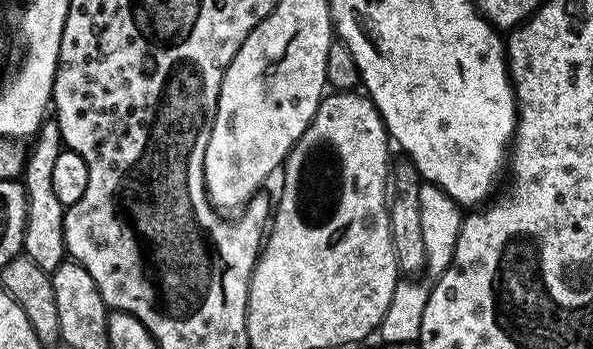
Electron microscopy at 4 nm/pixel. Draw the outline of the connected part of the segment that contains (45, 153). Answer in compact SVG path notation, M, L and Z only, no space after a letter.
M45 120L31 139L30 149L24 160L24 173L22 185L28 197L28 215L24 225L24 248L22 253L38 268L49 272L57 270L66 260L68 249L64 236L64 211L65 207L54 196L54 184L52 177L54 173L54 160L58 160L62 149L62 132L55 120Z

